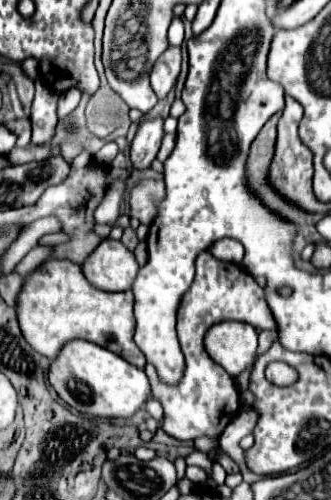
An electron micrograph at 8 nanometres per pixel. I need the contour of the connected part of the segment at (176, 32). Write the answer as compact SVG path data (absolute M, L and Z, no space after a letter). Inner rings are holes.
M175 16L169 26L169 44L171 46L181 46L185 37L183 20Z

